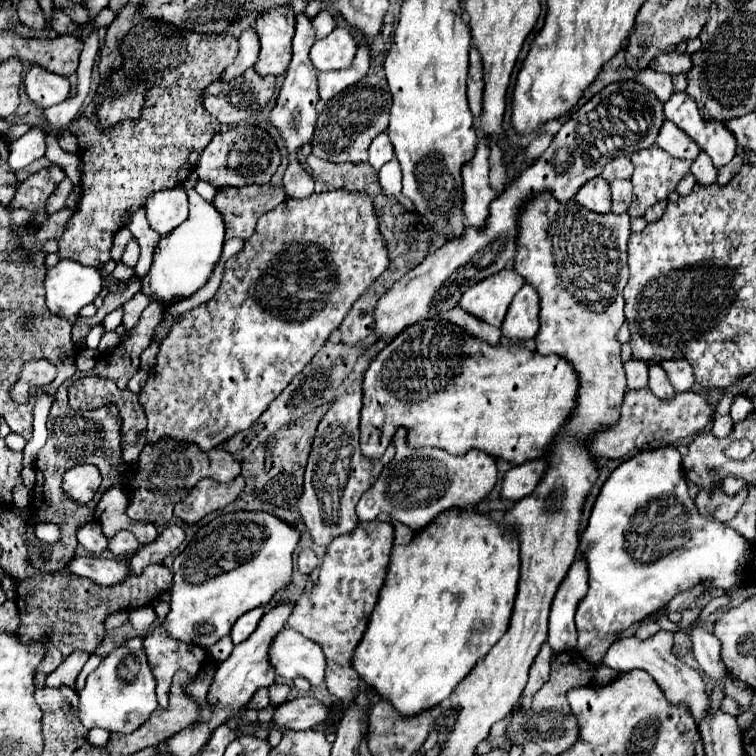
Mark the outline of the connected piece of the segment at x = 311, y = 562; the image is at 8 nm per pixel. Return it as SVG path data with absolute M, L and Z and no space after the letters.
M304 549L304 551L298 555L298 569L300 569L302 575L310 575L318 565L320 565L320 561L318 561L318 557L316 557L314 551Z

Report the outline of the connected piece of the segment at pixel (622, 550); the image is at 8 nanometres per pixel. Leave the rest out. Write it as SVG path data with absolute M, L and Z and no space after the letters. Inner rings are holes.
M672 445L656 451L640 451L612 471L594 503L588 527L580 539L578 553L586 557L590 573L590 589L576 611L578 651L594 667L602 665L604 653L620 639L622 631L658 611L676 593L682 593L700 581L704 581L708 589L718 587L724 591L738 591L750 585L746 579L742 579L742 573L752 557L752 543L742 539L724 523L704 519L696 511L694 501L688 497L682 455Z

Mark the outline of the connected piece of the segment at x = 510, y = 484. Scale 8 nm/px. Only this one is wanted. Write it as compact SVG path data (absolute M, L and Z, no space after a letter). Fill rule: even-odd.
M536 459L536 461L522 463L518 467L512 467L504 475L500 497L510 499L510 501L524 499L526 495L532 493L532 489L536 487L536 481L540 481L544 471L546 471L546 461L544 459Z

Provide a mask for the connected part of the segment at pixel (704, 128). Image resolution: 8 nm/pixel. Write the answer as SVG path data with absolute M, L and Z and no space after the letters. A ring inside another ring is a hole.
M674 93L664 103L664 117L676 123L704 153L710 155L714 167L722 167L736 155L736 137L722 121L704 121L695 101L686 93Z

